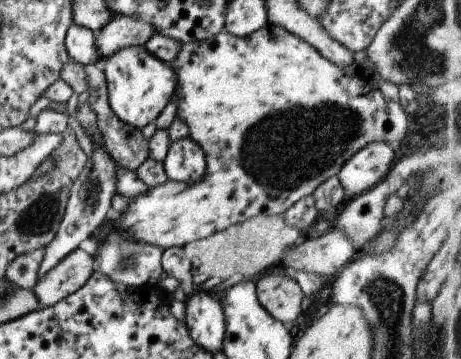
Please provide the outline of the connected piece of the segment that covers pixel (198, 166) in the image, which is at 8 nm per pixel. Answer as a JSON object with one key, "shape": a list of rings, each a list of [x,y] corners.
{"shape":[[[189,136],[170,142],[164,168],[169,180],[185,184],[195,184],[209,172],[203,149]]]}

